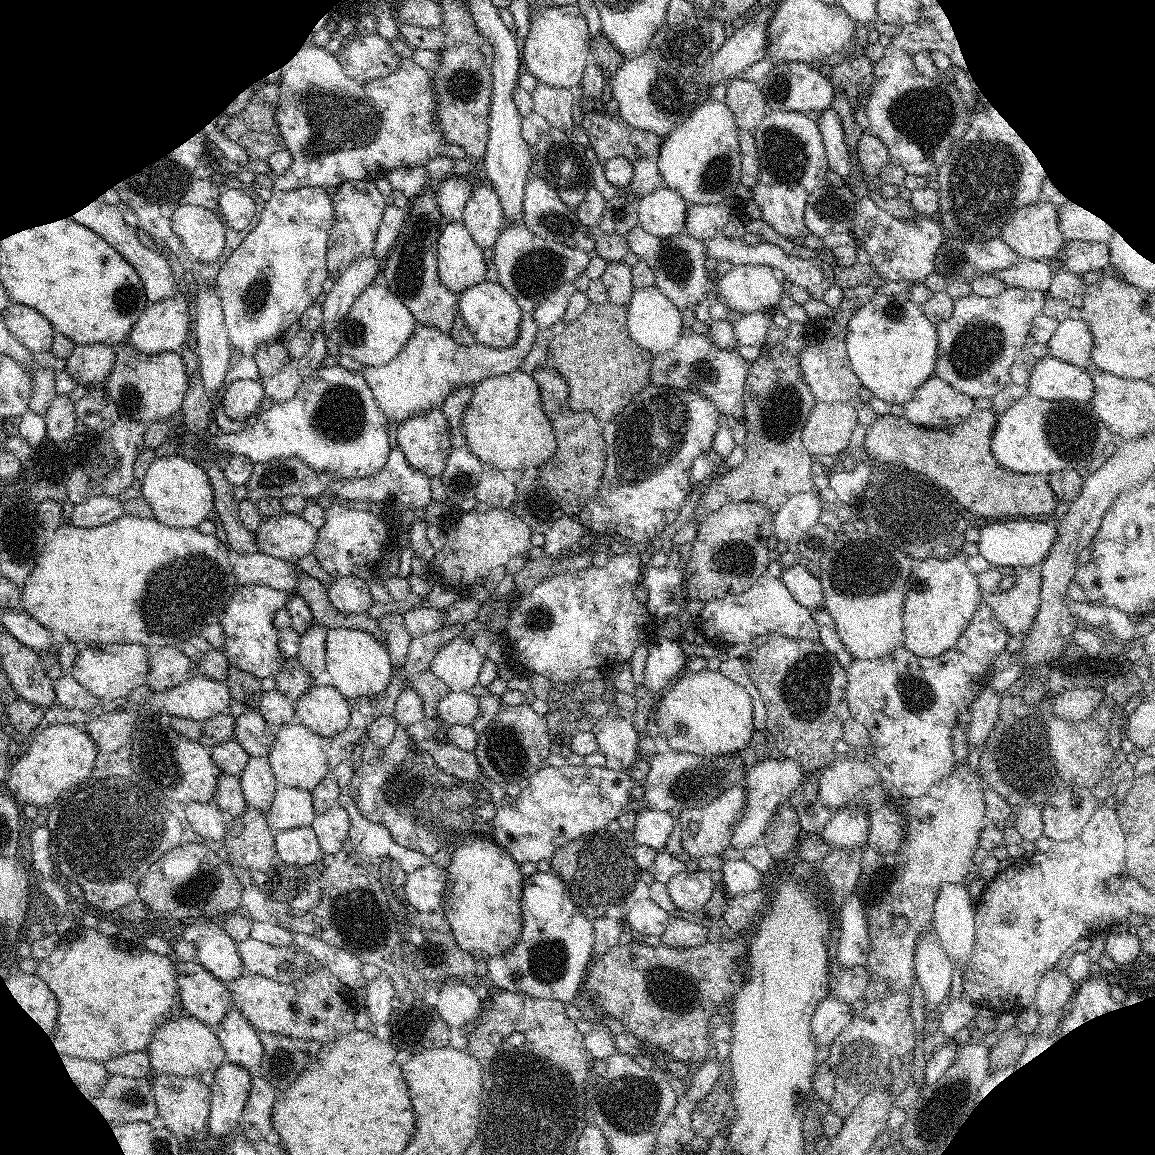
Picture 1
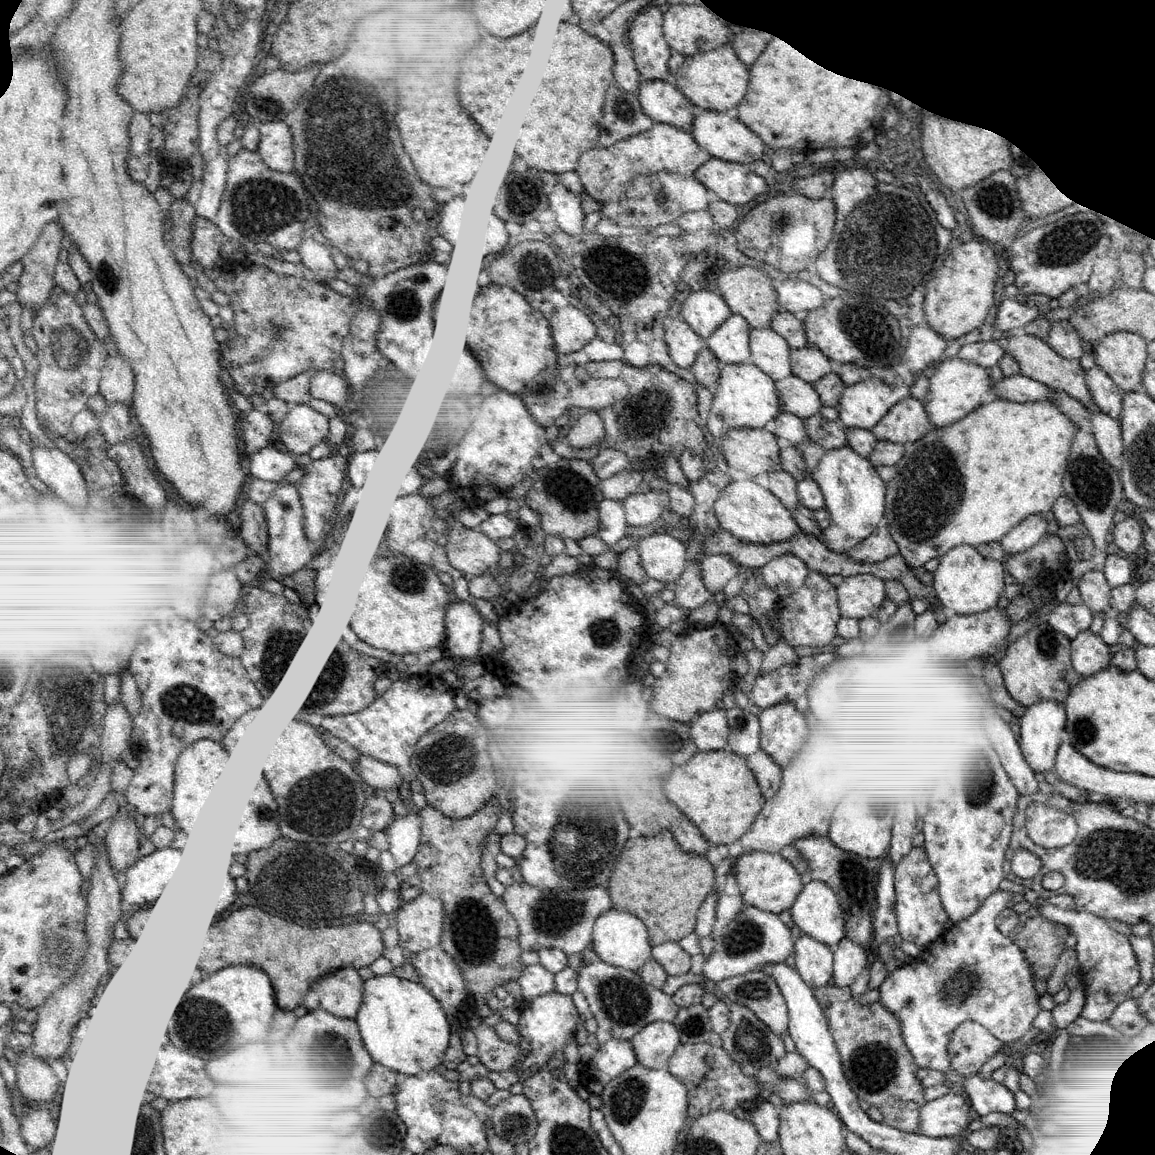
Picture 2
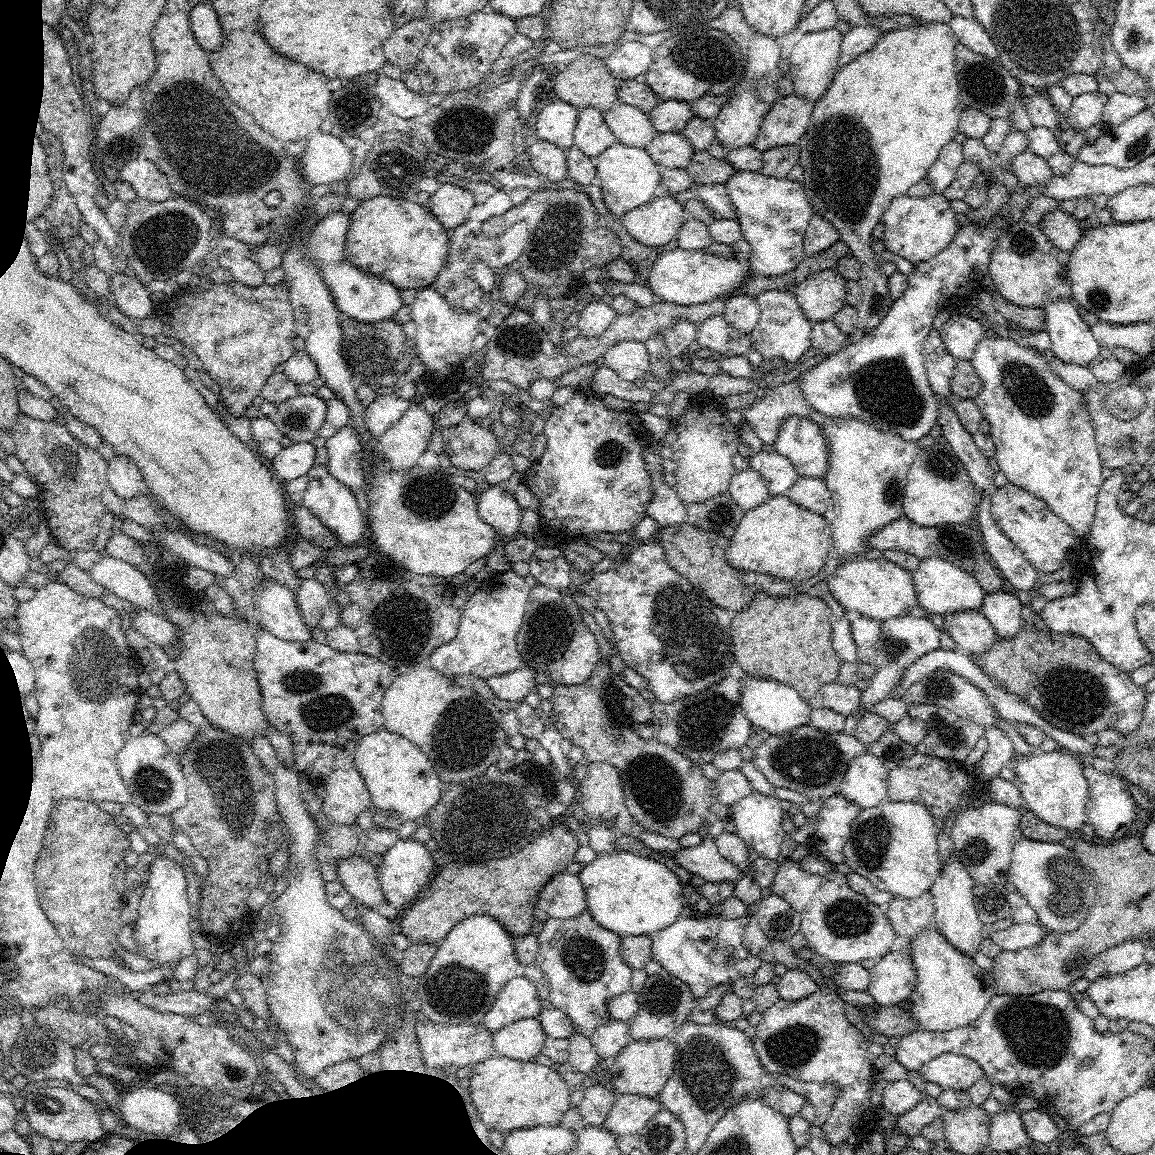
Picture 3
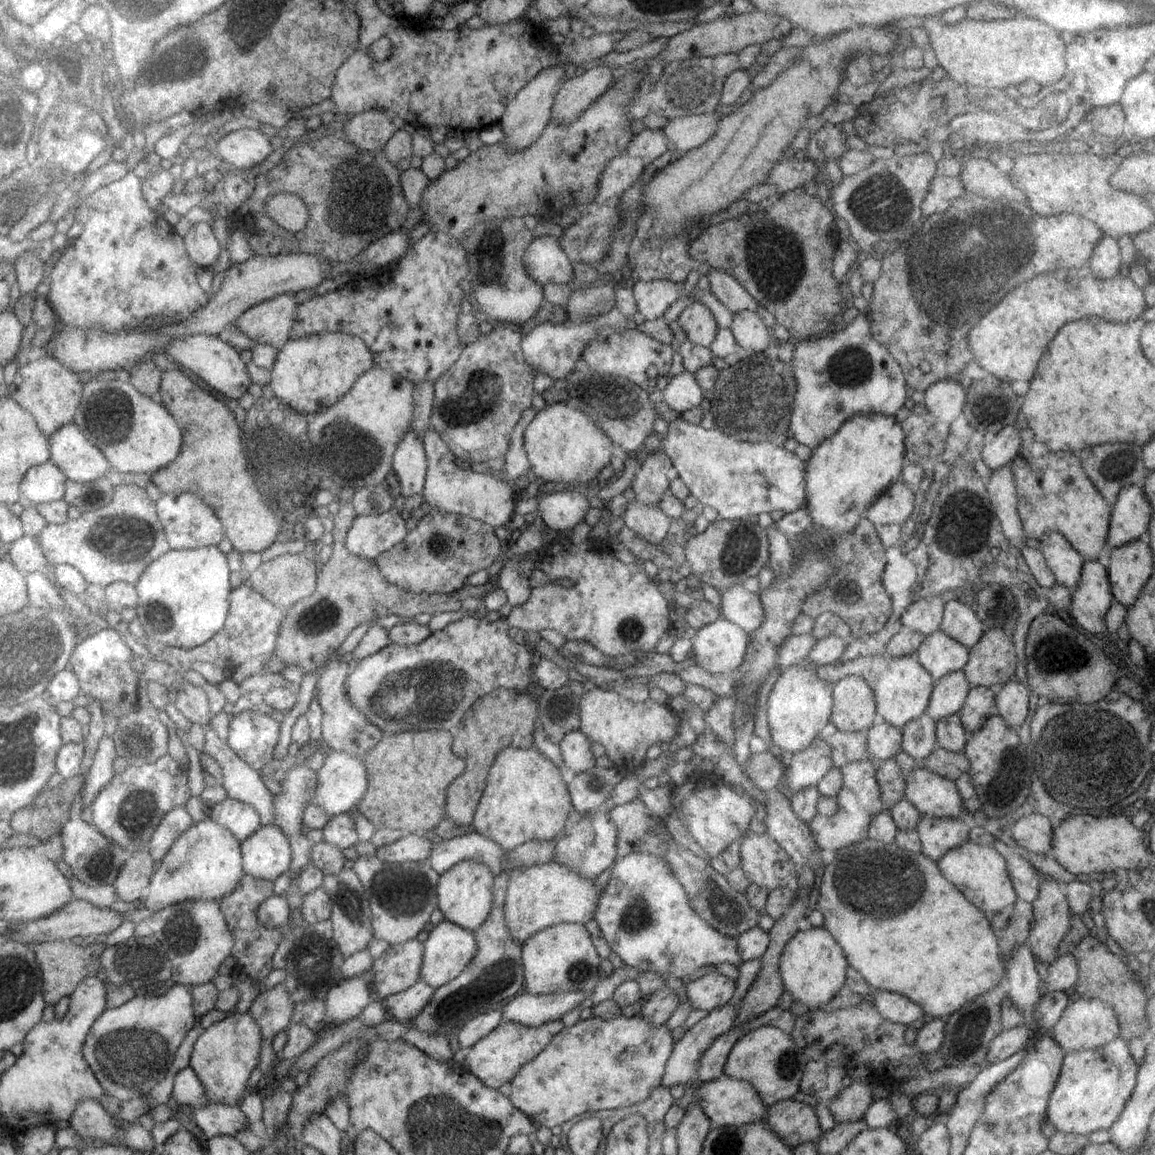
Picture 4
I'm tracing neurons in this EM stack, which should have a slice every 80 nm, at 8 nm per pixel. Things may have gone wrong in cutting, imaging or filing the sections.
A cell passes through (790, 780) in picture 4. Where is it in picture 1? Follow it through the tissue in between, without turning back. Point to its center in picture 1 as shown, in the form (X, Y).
(312, 656)

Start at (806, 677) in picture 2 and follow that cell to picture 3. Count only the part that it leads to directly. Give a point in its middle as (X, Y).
(767, 416)

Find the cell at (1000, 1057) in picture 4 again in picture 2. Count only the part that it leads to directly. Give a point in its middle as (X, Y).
(1105, 427)

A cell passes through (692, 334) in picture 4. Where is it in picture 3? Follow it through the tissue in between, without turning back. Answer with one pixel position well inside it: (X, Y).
(301, 417)

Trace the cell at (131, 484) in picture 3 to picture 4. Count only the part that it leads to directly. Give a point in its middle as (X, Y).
(684, 134)

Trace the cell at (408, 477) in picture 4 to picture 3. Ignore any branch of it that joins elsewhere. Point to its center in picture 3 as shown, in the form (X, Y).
(515, 685)

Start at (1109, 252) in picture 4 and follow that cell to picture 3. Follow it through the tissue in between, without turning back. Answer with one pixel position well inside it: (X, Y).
(204, 19)

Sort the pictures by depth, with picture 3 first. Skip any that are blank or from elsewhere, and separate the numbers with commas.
3, 2, 1, 4

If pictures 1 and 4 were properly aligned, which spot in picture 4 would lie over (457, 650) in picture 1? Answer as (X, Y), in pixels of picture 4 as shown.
(710, 660)

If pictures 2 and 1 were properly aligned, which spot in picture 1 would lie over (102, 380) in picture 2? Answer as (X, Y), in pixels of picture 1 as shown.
(849, 1016)

